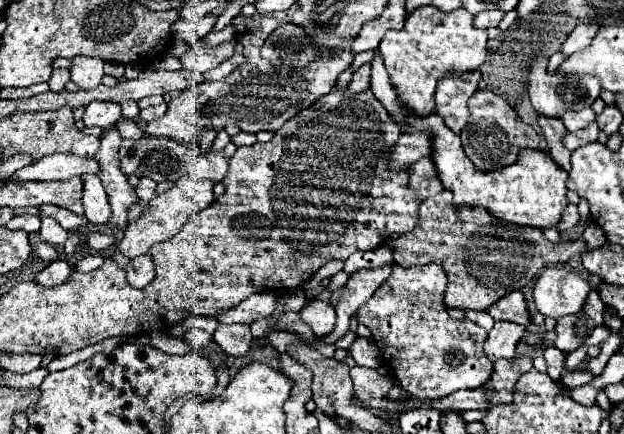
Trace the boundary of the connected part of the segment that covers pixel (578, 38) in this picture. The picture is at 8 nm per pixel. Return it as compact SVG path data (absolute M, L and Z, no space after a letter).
M578 23L578 25L574 27L574 31L568 35L568 39L562 43L560 53L562 53L564 57L570 57L570 55L582 51L584 47L590 45L590 41L592 41L592 37L596 35L598 29L600 29L600 27L594 27L592 23Z

